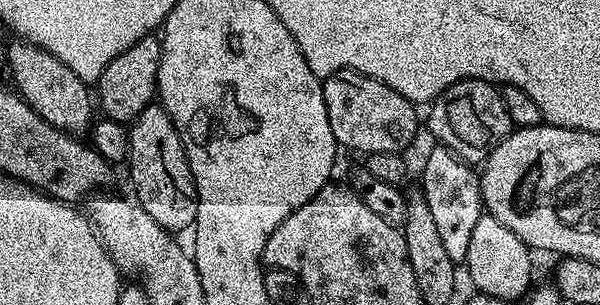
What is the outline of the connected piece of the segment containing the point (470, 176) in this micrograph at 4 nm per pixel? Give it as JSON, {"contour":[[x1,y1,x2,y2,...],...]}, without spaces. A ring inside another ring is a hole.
{"contour":[[435,147,424,161,424,170,420,173,422,196,430,207,430,216,438,227,442,243,450,259,457,263,467,262,470,251,470,238,474,236,474,227,478,219,485,216,484,200,480,190,480,173,469,162,456,153,443,147]]}

